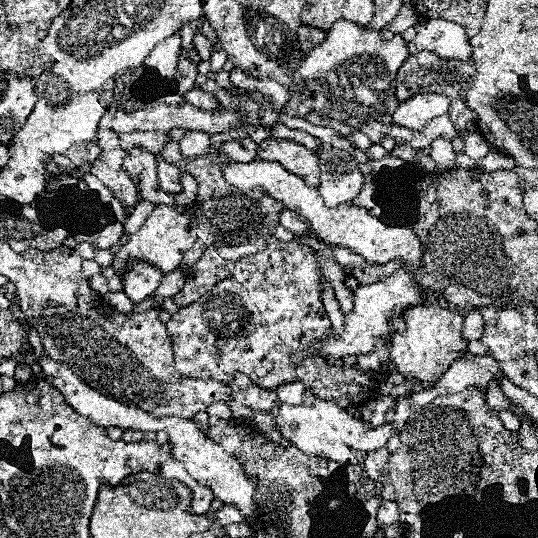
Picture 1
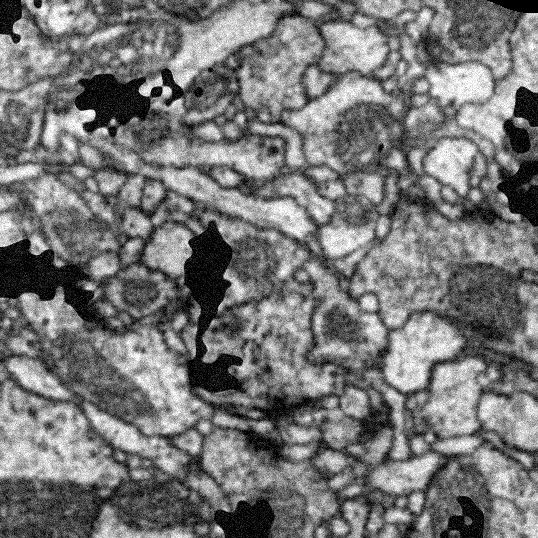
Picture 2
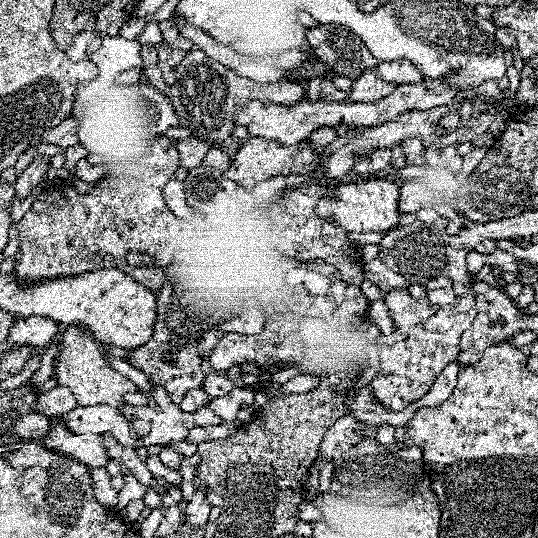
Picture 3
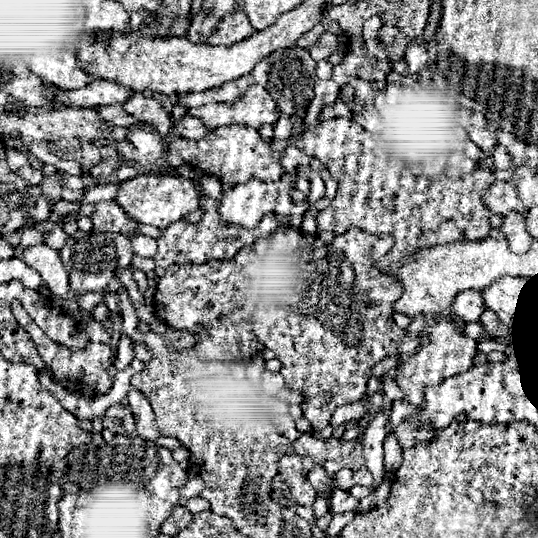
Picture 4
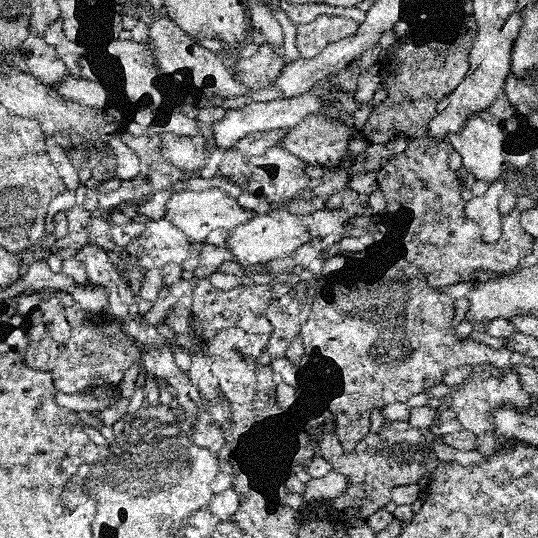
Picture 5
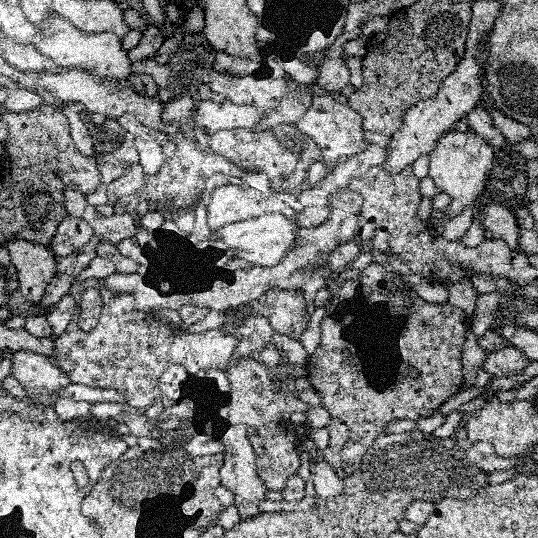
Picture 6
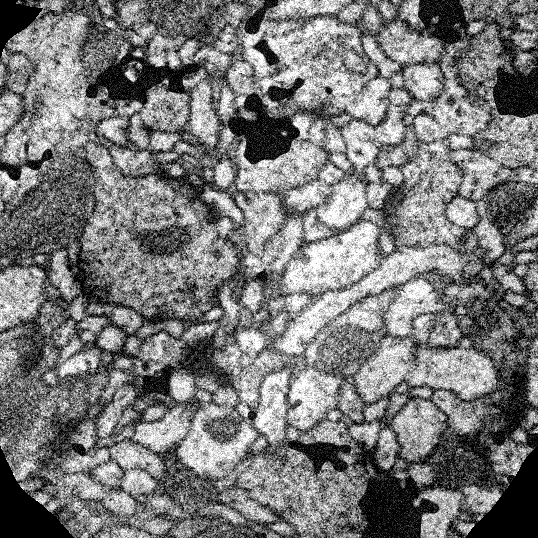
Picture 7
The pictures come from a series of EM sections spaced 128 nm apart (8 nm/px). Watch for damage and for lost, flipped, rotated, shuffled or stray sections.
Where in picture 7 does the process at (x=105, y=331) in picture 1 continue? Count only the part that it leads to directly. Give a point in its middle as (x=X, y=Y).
(x=353, y=62)

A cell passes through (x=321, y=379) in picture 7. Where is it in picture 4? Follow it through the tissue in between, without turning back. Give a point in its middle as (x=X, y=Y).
(x=258, y=108)

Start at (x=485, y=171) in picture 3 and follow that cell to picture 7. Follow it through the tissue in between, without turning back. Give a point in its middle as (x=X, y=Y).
(x=519, y=131)

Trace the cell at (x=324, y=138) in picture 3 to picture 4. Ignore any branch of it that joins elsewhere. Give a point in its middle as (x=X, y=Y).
(x=191, y=128)

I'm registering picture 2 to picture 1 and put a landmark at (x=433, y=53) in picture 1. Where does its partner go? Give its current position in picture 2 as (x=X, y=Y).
(x=450, y=95)

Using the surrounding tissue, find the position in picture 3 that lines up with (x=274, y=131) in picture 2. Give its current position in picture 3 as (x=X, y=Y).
(x=286, y=94)

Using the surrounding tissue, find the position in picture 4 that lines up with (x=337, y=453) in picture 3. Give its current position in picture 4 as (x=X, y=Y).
(x=159, y=440)

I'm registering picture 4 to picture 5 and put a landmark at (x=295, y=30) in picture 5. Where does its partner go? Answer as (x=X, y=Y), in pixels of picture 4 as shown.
(x=241, y=6)

